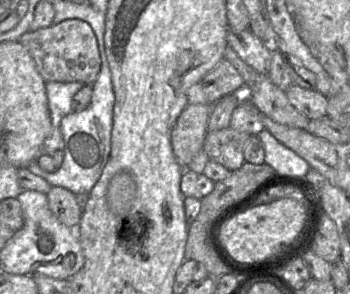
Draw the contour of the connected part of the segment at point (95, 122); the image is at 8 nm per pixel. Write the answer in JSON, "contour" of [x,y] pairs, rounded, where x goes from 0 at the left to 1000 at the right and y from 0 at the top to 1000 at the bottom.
{"contour":[[[297,173],[289,194],[289,235],[274,276],[263,286],[257,357],[231,381],[189,391],[171,418],[171,446],[183,476],[183,541],[171,571],[154,585],[131,585],[106,551],[86,554],[71,575],[131,612],[149,636],[177,636],[206,656],[254,660],[280,616],[317,514],[317,452],[323,435],[323,381],[329,323],[317,245]]]}

